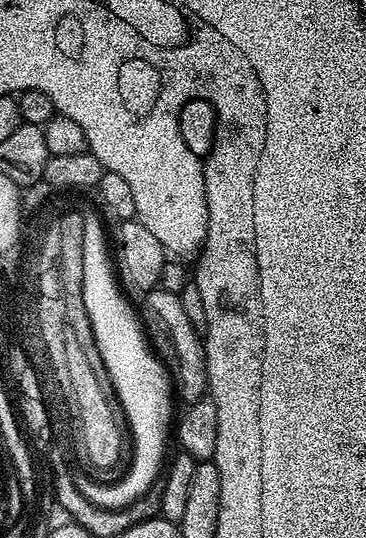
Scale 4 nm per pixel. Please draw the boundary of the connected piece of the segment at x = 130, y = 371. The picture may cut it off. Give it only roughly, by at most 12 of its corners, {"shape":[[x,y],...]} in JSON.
{"shape":[[98,214],[83,218],[83,302],[133,442],[121,479],[74,482],[97,508],[162,473],[173,386],[119,287]]}

